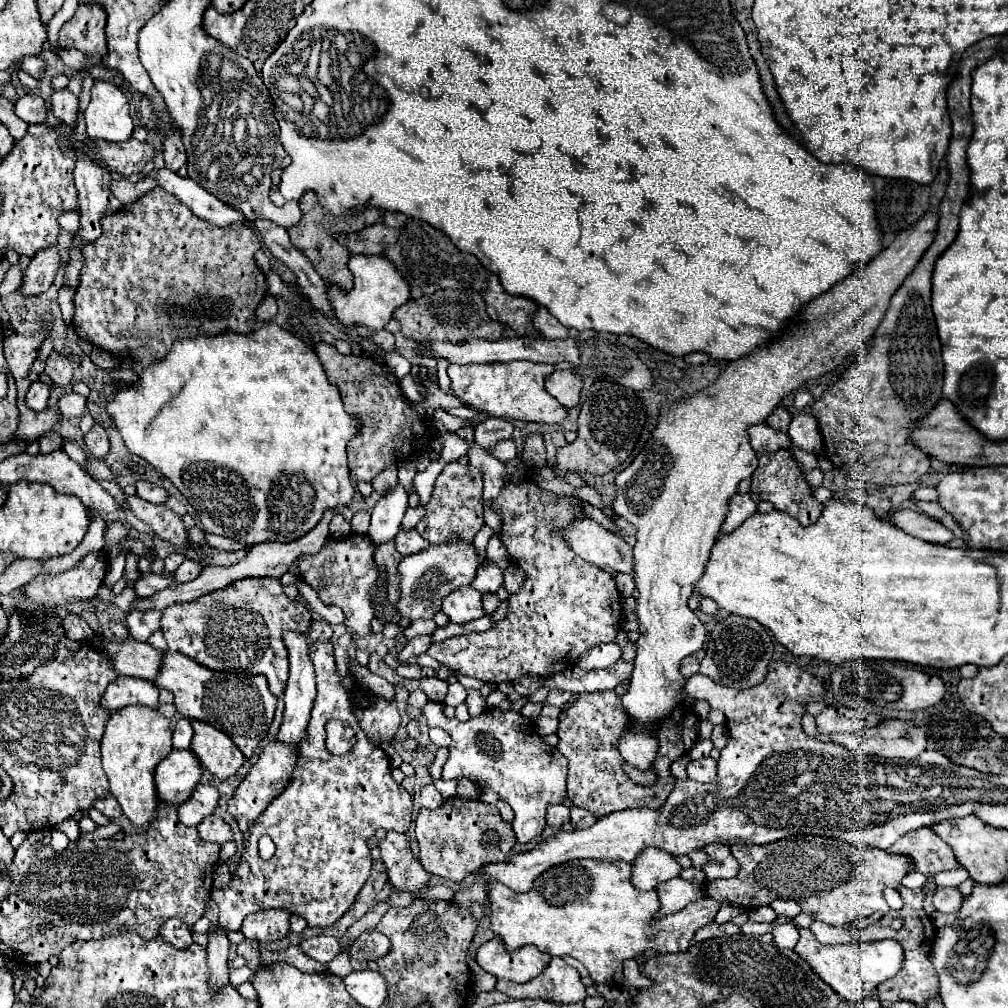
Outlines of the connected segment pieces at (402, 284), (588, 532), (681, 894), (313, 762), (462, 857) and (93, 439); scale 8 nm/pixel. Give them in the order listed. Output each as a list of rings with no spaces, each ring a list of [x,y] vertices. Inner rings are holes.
[[[350,257],[350,271],[354,275],[354,287],[346,293],[346,297],[332,297],[334,315],[342,325],[364,325],[368,329],[380,331],[392,319],[392,313],[410,299],[410,289],[404,277],[396,271],[396,267],[386,257]]]
[[[588,517],[570,525],[566,541],[572,545],[576,555],[592,565],[610,567],[614,573],[634,573],[632,545]]]
[[[682,877],[666,881],[664,885],[658,885],[656,891],[658,891],[658,897],[660,897],[660,913],[664,913],[664,915],[676,913],[676,911],[684,909],[686,905],[708,895],[706,885],[686,881]]]
[[[324,641],[312,644],[310,646],[310,659],[312,659],[316,675],[317,695],[311,710],[311,718],[307,726],[306,737],[300,741],[300,759],[298,759],[296,771],[294,771],[294,775],[292,775],[292,785],[288,785],[288,787],[284,789],[284,793],[278,795],[278,797],[270,803],[270,807],[268,807],[268,809],[266,809],[266,811],[252,823],[252,827],[244,833],[244,847],[246,847],[246,853],[242,853],[240,865],[238,865],[238,869],[234,871],[234,879],[232,879],[232,883],[230,883],[228,887],[224,887],[224,889],[214,889],[214,891],[212,891],[214,901],[218,903],[218,909],[220,909],[220,919],[218,919],[218,923],[220,923],[224,929],[228,929],[228,931],[240,931],[242,921],[244,921],[250,913],[256,913],[256,911],[260,911],[260,909],[286,909],[286,911],[290,911],[290,913],[298,913],[298,915],[302,915],[302,917],[308,921],[310,928],[322,929],[331,926],[339,920],[354,903],[358,891],[362,889],[362,885],[366,883],[366,879],[368,879],[368,875],[370,875],[372,855],[370,855],[368,839],[374,837],[376,829],[380,829],[380,827],[386,829],[386,831],[396,829],[396,831],[404,833],[404,831],[408,829],[410,821],[412,821],[412,799],[410,799],[408,791],[392,779],[392,775],[390,775],[390,757],[388,757],[380,747],[376,747],[376,745],[372,745],[372,743],[368,741],[368,737],[366,737],[364,731],[360,729],[356,717],[352,717],[350,703],[348,703],[348,695],[346,695],[346,689],[344,689],[344,685],[342,685],[342,677],[338,677],[338,673],[336,673],[334,653],[332,653],[332,643],[330,643],[330,641]],[[330,719],[346,721],[346,723],[354,729],[354,733],[356,733],[356,745],[354,745],[346,755],[342,755],[342,757],[332,755],[332,753],[326,749],[326,743],[324,743],[324,741],[326,741],[326,729],[324,729],[324,727],[326,727],[326,723],[328,723]],[[262,835],[272,837],[272,841],[274,841],[274,845],[276,845],[276,853],[274,853],[274,857],[268,859],[268,861],[260,859],[260,855],[258,855],[258,839],[260,839]]]
[[[452,797],[436,811],[422,807],[416,815],[416,839],[420,843],[420,861],[428,873],[448,881],[462,881],[466,875],[480,869],[484,863],[506,861],[516,845],[514,831],[500,819],[496,805]]]
[[[94,425],[90,433],[84,435],[84,441],[86,441],[86,447],[88,447],[88,453],[96,459],[104,459],[104,455],[108,453],[110,449],[110,441],[108,441],[108,435],[104,431],[102,425]]]

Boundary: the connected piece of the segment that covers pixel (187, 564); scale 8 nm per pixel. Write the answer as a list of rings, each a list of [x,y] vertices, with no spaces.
[[[186,559],[178,569],[176,569],[176,583],[184,583],[184,581],[192,581],[194,577],[200,575],[200,571],[204,569],[204,565],[200,561],[194,559]]]

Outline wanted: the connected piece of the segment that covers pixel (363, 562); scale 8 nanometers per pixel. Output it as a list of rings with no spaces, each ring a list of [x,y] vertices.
[[[352,533],[344,539],[328,537],[316,555],[304,555],[298,559],[302,581],[312,585],[326,605],[338,605],[344,611],[344,627],[356,637],[370,635],[370,621],[376,617],[372,609],[372,597],[368,597],[368,593],[372,593],[372,585],[376,585],[376,563],[372,559],[374,549],[376,547],[366,535]]]

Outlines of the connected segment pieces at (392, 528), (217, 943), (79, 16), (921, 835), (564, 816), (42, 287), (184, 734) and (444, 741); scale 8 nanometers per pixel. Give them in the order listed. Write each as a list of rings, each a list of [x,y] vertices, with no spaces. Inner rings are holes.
[[[402,485],[388,491],[376,503],[376,507],[372,509],[372,521],[368,529],[368,537],[372,539],[374,545],[388,543],[390,539],[396,537],[406,509],[408,509],[408,495]]]
[[[216,927],[212,933],[210,933],[210,941],[208,941],[208,959],[206,959],[206,965],[210,969],[210,989],[218,991],[222,987],[226,987],[230,981],[228,981],[228,949],[230,949],[230,941],[226,937],[226,931],[222,927]]]
[[[80,5],[70,21],[60,29],[58,45],[62,49],[80,49],[86,55],[106,57],[106,37],[104,37],[106,13],[98,5]]]
[[[922,827],[904,835],[888,851],[910,855],[916,861],[916,871],[926,877],[932,877],[940,871],[954,871],[960,867],[952,847],[948,847],[948,843],[944,843],[930,827]]]
[[[556,803],[556,805],[548,805],[548,815],[546,815],[546,821],[550,827],[558,829],[560,825],[568,823],[570,821],[570,809],[564,807],[562,803]]]
[[[52,245],[52,247],[46,247],[46,249],[40,249],[28,269],[26,269],[26,281],[22,283],[20,291],[24,295],[38,295],[38,293],[44,293],[52,281],[54,281],[54,275],[60,267],[60,255],[58,255],[58,247]]]
[[[182,717],[176,727],[174,727],[174,737],[172,737],[172,747],[174,749],[188,749],[194,737],[194,729],[186,717]]]
[[[432,727],[432,729],[430,729],[430,739],[432,739],[432,743],[434,743],[436,747],[448,747],[450,741],[452,741],[450,733],[444,731],[444,729],[438,729],[438,727]]]

